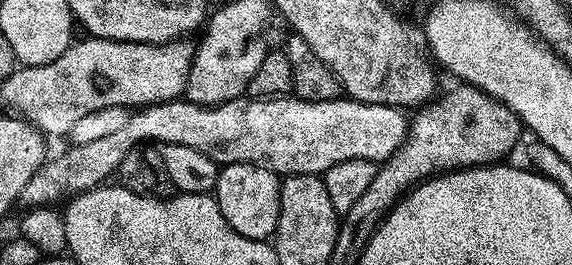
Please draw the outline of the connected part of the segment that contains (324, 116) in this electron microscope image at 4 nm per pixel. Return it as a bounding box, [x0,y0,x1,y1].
[22,95,408,206]

